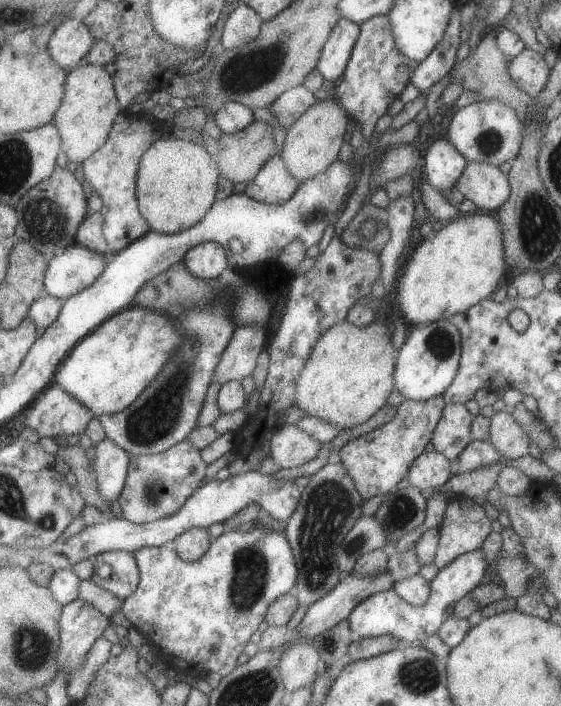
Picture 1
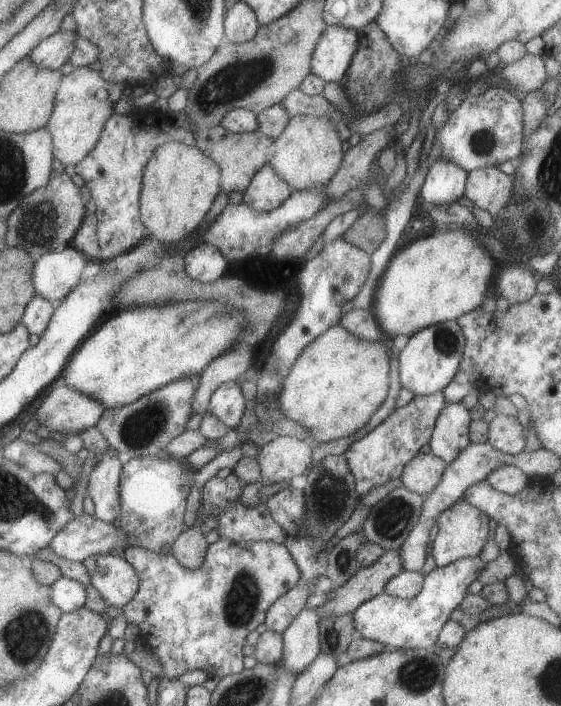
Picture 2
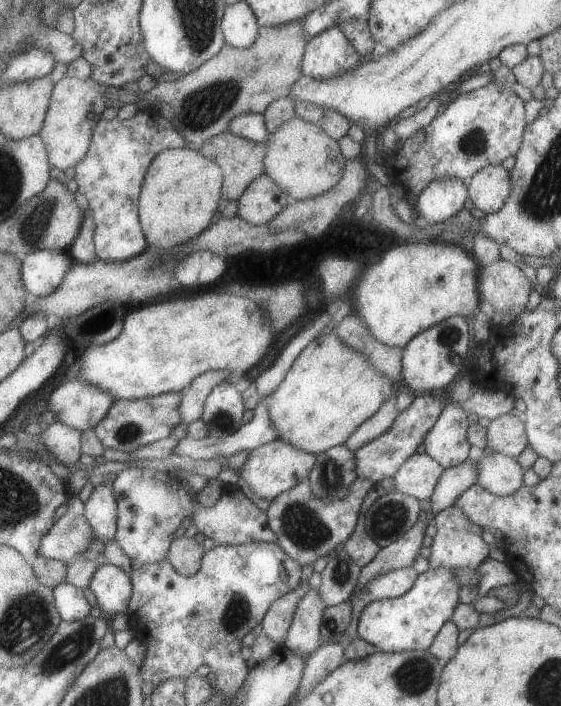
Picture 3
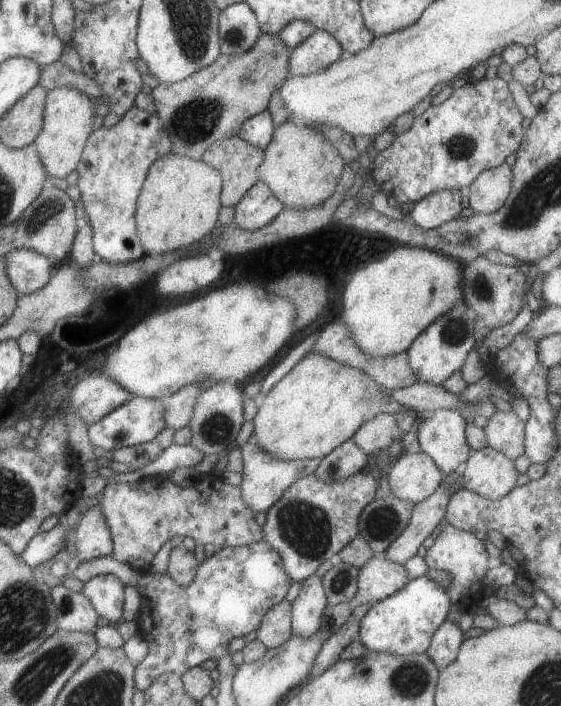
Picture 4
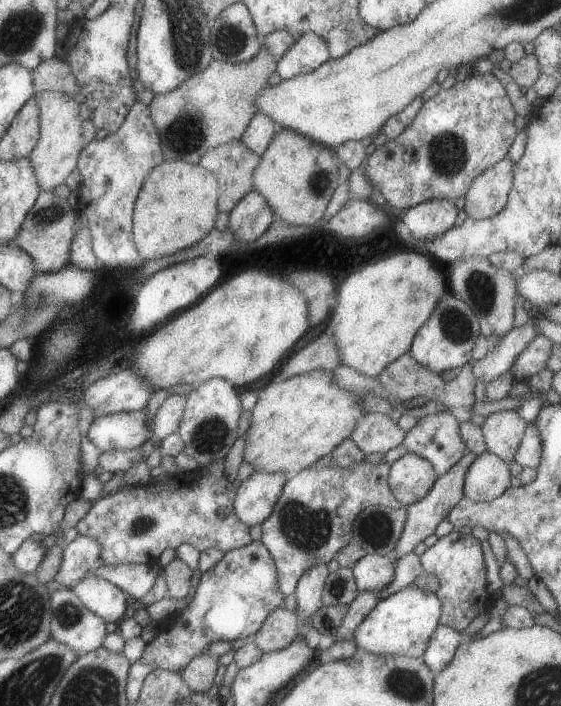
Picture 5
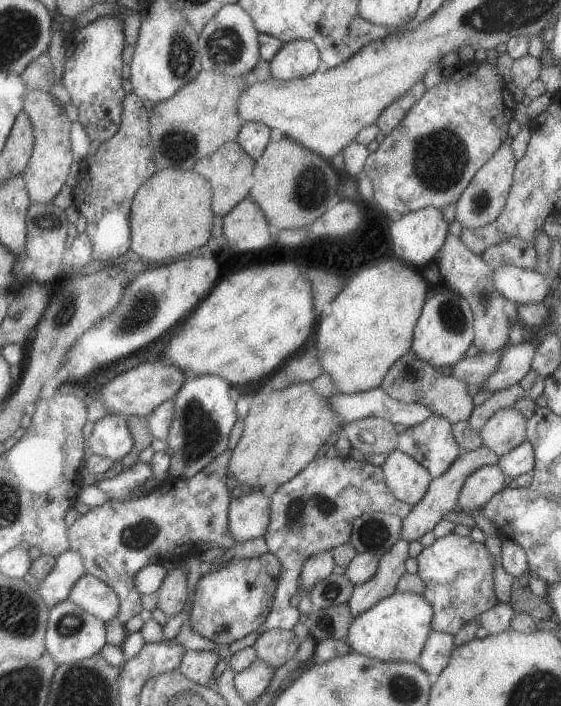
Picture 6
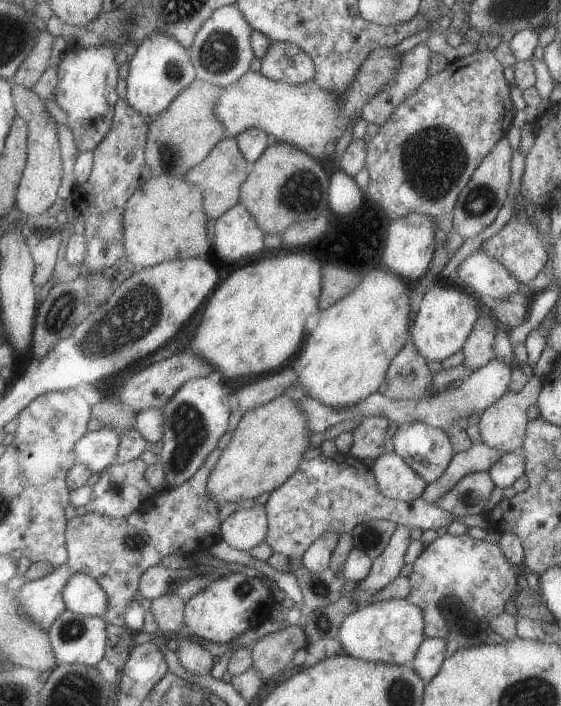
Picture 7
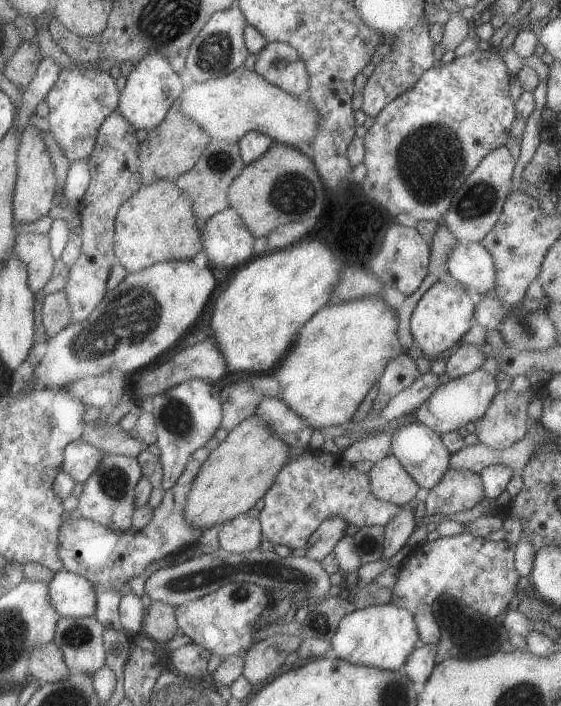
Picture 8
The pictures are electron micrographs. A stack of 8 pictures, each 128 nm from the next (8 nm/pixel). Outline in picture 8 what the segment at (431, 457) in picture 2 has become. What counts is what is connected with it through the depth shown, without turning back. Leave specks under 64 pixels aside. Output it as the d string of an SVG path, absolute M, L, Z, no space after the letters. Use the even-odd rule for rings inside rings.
M393 455L374 462L368 473L371 494L389 504L404 505L415 502L416 482L403 470Z

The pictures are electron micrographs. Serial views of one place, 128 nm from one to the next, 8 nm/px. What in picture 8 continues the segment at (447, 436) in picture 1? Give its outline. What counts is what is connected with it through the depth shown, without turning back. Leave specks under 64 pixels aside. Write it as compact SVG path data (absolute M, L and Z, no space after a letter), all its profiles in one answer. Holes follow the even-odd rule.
M412 422L397 427L391 434L390 446L391 455L399 460L403 470L413 478L419 488L427 490L435 486L450 466L449 450L443 446L439 434L424 424Z

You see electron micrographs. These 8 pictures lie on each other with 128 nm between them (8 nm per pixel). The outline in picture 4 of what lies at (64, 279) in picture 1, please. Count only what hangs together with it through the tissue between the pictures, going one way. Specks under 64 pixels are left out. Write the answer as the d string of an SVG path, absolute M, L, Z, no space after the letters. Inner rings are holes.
M11 250L3 256L5 274L18 293L31 294L41 290L55 268L53 260L33 250Z

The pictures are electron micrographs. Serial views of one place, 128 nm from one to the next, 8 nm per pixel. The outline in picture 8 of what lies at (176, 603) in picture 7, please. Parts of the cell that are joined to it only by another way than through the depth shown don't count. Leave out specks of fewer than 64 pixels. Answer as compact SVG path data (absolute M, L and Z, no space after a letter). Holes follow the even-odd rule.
M152 601L143 619L142 636L162 646L179 633L176 624L175 606L161 601Z

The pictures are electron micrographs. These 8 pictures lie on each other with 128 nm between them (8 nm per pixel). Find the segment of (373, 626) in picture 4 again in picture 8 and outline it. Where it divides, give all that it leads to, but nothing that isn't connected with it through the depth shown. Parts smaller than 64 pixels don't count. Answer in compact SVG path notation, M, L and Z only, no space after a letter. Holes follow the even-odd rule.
M387 603L364 609L354 609L343 615L330 640L335 658L351 664L400 671L411 651L419 644L417 626L413 614L405 608Z

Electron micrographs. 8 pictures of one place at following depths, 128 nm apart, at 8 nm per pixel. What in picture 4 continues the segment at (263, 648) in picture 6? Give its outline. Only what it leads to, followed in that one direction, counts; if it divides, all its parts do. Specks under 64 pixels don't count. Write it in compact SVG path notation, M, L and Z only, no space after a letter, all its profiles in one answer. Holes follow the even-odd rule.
M286 599L267 609L256 628L256 639L267 649L283 644L291 636L292 603Z

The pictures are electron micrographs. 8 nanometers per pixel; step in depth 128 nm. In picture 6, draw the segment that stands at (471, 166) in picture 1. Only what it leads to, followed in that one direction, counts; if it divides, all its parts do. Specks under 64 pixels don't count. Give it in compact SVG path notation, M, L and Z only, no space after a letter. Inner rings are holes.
M511 138L505 140L495 150L495 154L475 172L469 184L463 190L462 195L457 199L454 219L459 222L462 229L473 230L487 226L487 224L491 224L501 214L501 210L505 206L505 199L511 188L512 174L514 164L516 163L511 153L510 142Z

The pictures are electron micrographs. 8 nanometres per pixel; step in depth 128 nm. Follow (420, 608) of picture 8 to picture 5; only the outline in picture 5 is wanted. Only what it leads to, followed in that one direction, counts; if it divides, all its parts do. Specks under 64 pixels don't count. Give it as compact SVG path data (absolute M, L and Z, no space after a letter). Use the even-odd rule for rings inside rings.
M453 529L438 538L431 547L418 556L423 571L437 578L439 588L435 592L441 600L441 616L439 624L449 626L460 633L468 624L483 611L492 606L493 598L485 588L485 564L479 541L471 534L460 533Z

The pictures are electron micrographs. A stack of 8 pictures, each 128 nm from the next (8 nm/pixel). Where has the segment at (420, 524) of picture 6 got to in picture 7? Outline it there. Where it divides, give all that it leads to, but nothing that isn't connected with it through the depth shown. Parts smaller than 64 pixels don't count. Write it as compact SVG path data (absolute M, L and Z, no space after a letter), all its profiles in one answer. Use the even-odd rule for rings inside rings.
M477 441L467 450L454 453L450 464L443 471L443 474L431 483L427 483L421 498L427 504L435 504L443 494L447 494L452 486L455 486L463 476L468 474L488 471L499 458L502 452L483 442Z

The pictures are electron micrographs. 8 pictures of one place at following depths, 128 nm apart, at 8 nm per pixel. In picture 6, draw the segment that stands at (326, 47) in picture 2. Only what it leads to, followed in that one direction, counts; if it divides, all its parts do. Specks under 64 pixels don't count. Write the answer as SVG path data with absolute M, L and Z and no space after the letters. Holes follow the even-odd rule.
M309 40L283 43L269 62L270 76L282 81L303 78L318 69L322 69L319 52Z

